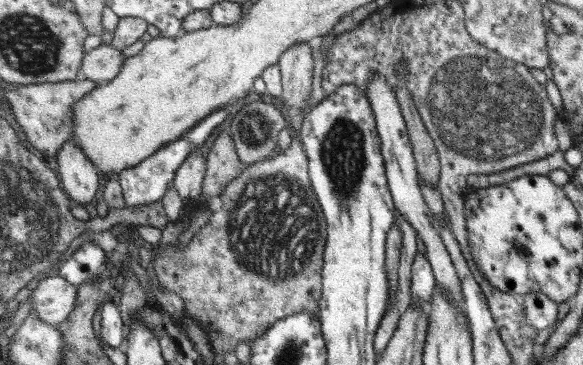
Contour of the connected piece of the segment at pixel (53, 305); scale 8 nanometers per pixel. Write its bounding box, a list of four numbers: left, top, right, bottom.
[30,274,78,325]

